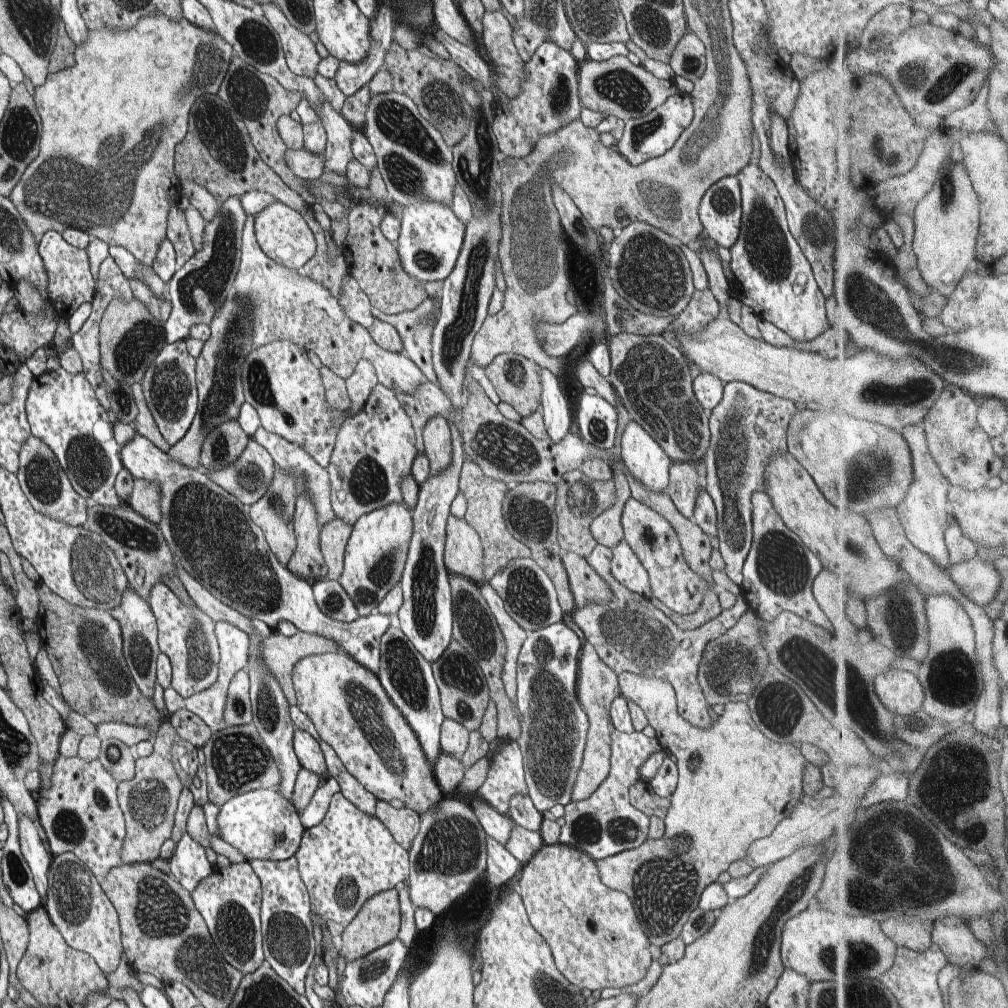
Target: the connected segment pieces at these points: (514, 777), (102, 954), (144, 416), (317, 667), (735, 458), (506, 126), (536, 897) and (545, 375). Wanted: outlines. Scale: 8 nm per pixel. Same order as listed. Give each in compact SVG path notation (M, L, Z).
M504 741L501 750L490 759L486 782L472 794L485 800L500 814L508 816L512 796L526 794L525 768L517 741Z
M65 852L53 857L48 880L49 887L42 905L64 940L73 949L93 956L106 975L114 972L123 952L119 916L102 890L98 877L76 855Z
M141 382L132 384L131 388L136 408L138 409L136 418L132 424L137 431L137 434L141 434L151 440L162 452L167 453L170 450L170 445L166 442L166 439L159 431L158 425L150 412L147 402L144 398L143 388Z
M336 651L299 660L293 668L293 685L298 708L314 723L320 738L333 748L346 770L378 801L390 803L398 799L419 815L438 806L445 796L420 741L373 672L358 664L351 656Z
M744 381L725 383L723 399L710 411L711 437L701 461L707 470L703 482L717 510L717 537L725 573L739 586L743 581L743 564L753 541L751 496L764 492L767 464L778 454L788 452L787 430L796 411L791 400L758 390Z
M545 42L536 49L530 60L525 62L525 79L519 93L508 99L506 104L494 102L492 128L502 155L525 159L534 150L538 139L580 119L583 105L577 79L579 65L570 51L557 44Z
M560 842L553 845L544 843L523 865L513 886L522 897L532 926L548 943L558 970L581 991L624 989L640 982L647 975L652 960L651 942L642 930L634 905L627 894L611 889L601 881L595 860L586 852Z
M541 368L541 408L543 421L550 440L560 442L570 433L570 406L559 385L559 379L550 371Z

